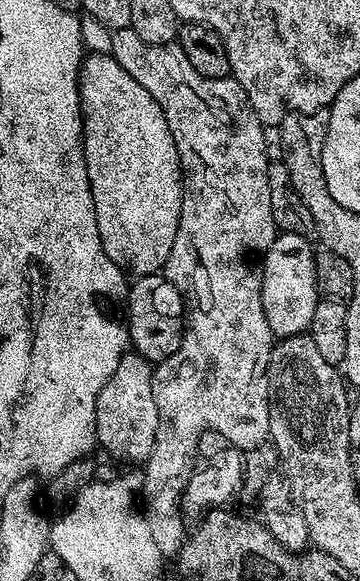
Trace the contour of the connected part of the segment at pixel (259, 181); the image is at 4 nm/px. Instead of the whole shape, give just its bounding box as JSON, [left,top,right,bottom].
[111,28,277,560]

